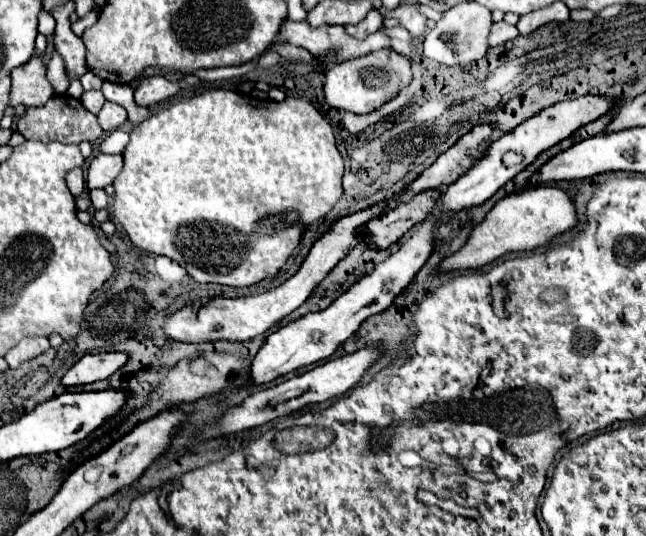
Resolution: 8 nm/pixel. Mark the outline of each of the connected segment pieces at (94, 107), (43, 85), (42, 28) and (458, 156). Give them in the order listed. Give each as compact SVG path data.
M96 90L96 92L84 92L80 100L82 100L84 108L90 110L92 114L98 114L100 108L102 108L102 104L106 102L106 98L104 98L104 94L100 90Z
M32 56L24 66L18 66L10 74L12 88L10 88L10 106L24 104L30 106L44 106L52 96L54 88L46 80L46 66L38 56Z
M42 9L38 17L38 32L50 36L54 33L55 25L53 16Z
M478 124L478 126L474 126L474 128L472 128L468 134L464 134L450 150L446 150L444 154L440 154L438 160L436 160L430 168L426 168L414 182L410 182L402 194L406 194L406 192L418 194L418 192L428 190L428 188L446 188L448 184L456 182L462 174L466 174L466 172L474 166L476 160L480 160L480 156L484 156L484 154L488 152L492 132L494 132L494 126L492 126L492 124Z

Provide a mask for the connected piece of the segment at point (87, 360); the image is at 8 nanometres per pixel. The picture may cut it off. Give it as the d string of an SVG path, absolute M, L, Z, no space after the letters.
M106 352L106 354L88 354L80 358L62 378L64 386L90 384L96 380L106 380L116 370L120 370L128 362L128 352Z

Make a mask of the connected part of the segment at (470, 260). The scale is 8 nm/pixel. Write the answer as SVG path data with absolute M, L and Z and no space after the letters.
M540 186L540 188L528 188L520 194L510 194L494 204L494 208L480 222L480 228L472 230L468 244L464 244L460 252L442 260L438 272L446 274L458 270L478 270L508 252L528 252L538 246L546 246L550 240L572 230L576 224L578 216L574 202L560 188Z

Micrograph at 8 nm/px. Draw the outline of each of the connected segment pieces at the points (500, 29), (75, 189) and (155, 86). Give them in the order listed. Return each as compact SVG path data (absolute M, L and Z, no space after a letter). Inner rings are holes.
M502 20L502 22L496 22L496 24L492 26L492 32L490 32L490 46L504 44L504 42L508 42L508 40L516 38L516 36L518 36L516 26L506 24L504 20Z
M72 168L66 174L66 184L68 184L68 188L70 188L70 192L74 196L80 196L82 190L84 190L84 174L82 174L82 168Z
M152 76L146 78L136 90L134 90L134 100L138 106L150 106L156 102L162 102L170 96L174 96L180 90L178 84L162 78L162 76Z

